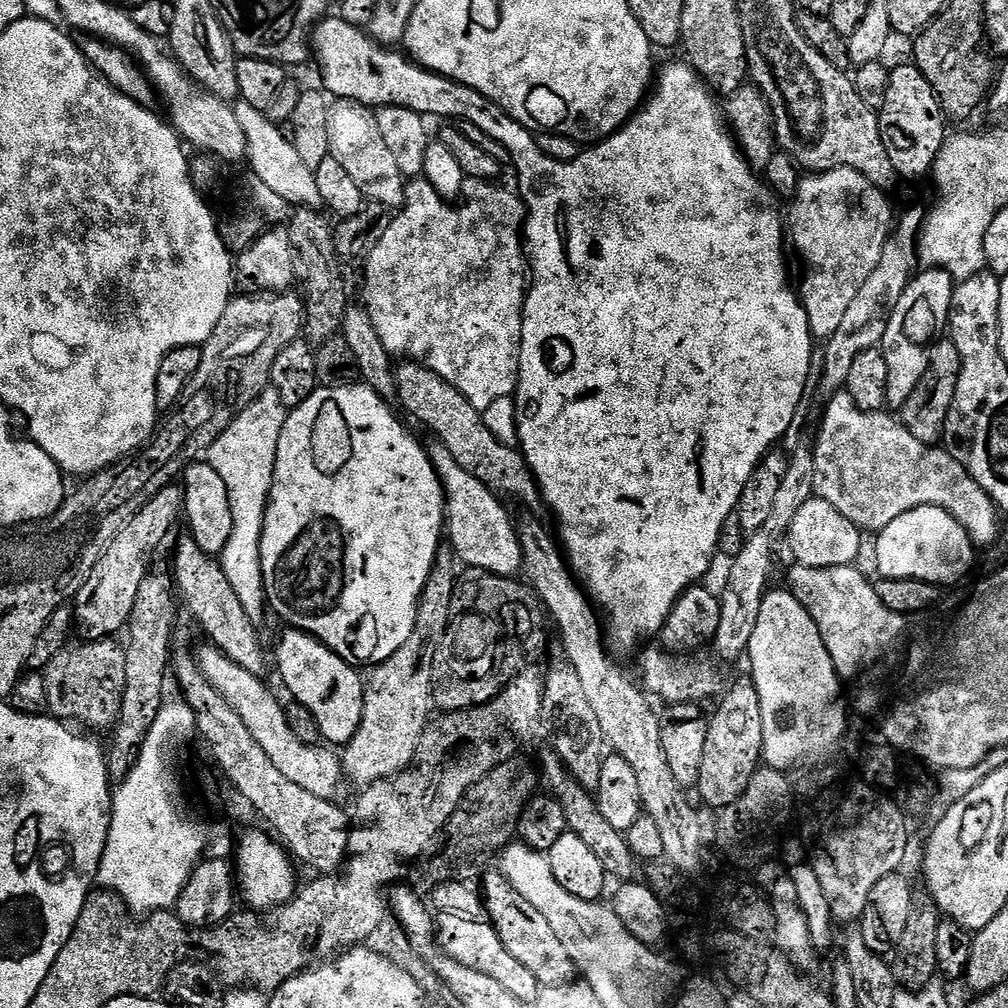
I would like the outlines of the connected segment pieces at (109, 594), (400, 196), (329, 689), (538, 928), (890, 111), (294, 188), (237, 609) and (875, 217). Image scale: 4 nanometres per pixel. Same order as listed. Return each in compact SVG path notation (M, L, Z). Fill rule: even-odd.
M183 487L164 488L154 494L154 498L146 502L146 506L142 506L139 514L120 529L110 546L106 546L102 558L98 558L94 570L90 570L90 578L86 578L82 590L78 590L74 597L76 628L80 631L81 641L107 640L120 634L116 632L123 633L127 629L139 587L150 573L148 559L151 558L152 551L167 538L176 519L181 519L183 511Z
M338 98L329 105L326 127L329 130L329 155L345 167L346 174L357 183L364 198L388 210L399 209L404 203L406 179L378 129L375 111L356 100Z
M288 630L284 640L292 653L280 664L280 676L288 687L291 699L306 706L318 718L321 737L329 745L343 746L354 738L362 722L365 681L357 669L347 664L337 652L332 652L314 636L299 630Z
M487 871L482 878L482 896L487 917L499 934L502 944L522 966L533 971L534 978L543 986L561 985L570 982L577 975L576 964L566 951L566 946L558 940L558 934L551 929L541 913L530 902L513 890L502 872Z
M915 63L900 64L889 71L888 85L878 115L882 142L886 146L886 154L890 154L890 162L894 162L897 177L916 180L927 172L929 175L946 139L946 117L930 82L926 82Z
M243 102L235 105L238 122L242 122L242 130L246 132L248 143L247 163L252 163L255 179L261 180L274 194L278 194L290 206L301 209L315 209L320 204L318 182L315 171L298 158L298 150L292 145L291 139L284 136L267 120L265 113L259 108Z
M184 534L184 537L176 544L176 549L172 552L172 570L170 569L171 575L174 577L174 588L178 593L179 599L182 601L184 599L184 604L188 607L188 612L193 616L194 619L200 623L200 628L209 636L211 647L216 648L222 654L226 654L226 658L230 658L230 662L238 662L238 666L242 666L242 670L250 670L250 674L258 677L263 677L264 673L264 652L260 649L260 636L256 633L257 625L250 618L250 614L246 614L246 609L242 607L242 602L238 602L238 594L234 594L234 586L230 586L230 578L226 578L224 569L221 568L219 559L215 556L211 556L206 550L202 550L202 546L198 546L198 542L190 534Z
M835 168L829 172L805 175L797 185L795 195L791 197L792 209L786 212L786 232L791 247L793 244L800 251L808 267L808 274L800 289L800 301L807 312L808 325L815 339L827 340L837 332L847 307L857 298L858 290L862 290L882 258L883 247L886 246L890 225L894 220L892 204L884 196L887 195L873 186L858 170Z

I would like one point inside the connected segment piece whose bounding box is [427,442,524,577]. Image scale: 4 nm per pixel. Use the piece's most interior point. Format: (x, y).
(483, 534)

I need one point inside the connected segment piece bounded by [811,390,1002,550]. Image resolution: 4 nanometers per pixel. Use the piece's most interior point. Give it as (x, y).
(867, 465)

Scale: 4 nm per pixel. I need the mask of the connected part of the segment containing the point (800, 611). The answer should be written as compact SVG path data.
M791 591L765 593L758 614L758 623L751 638L749 651L754 654L753 684L762 705L763 754L765 765L788 774L790 770L811 770L823 767L832 759L846 738L848 717L842 704L842 682L830 658L817 623Z

